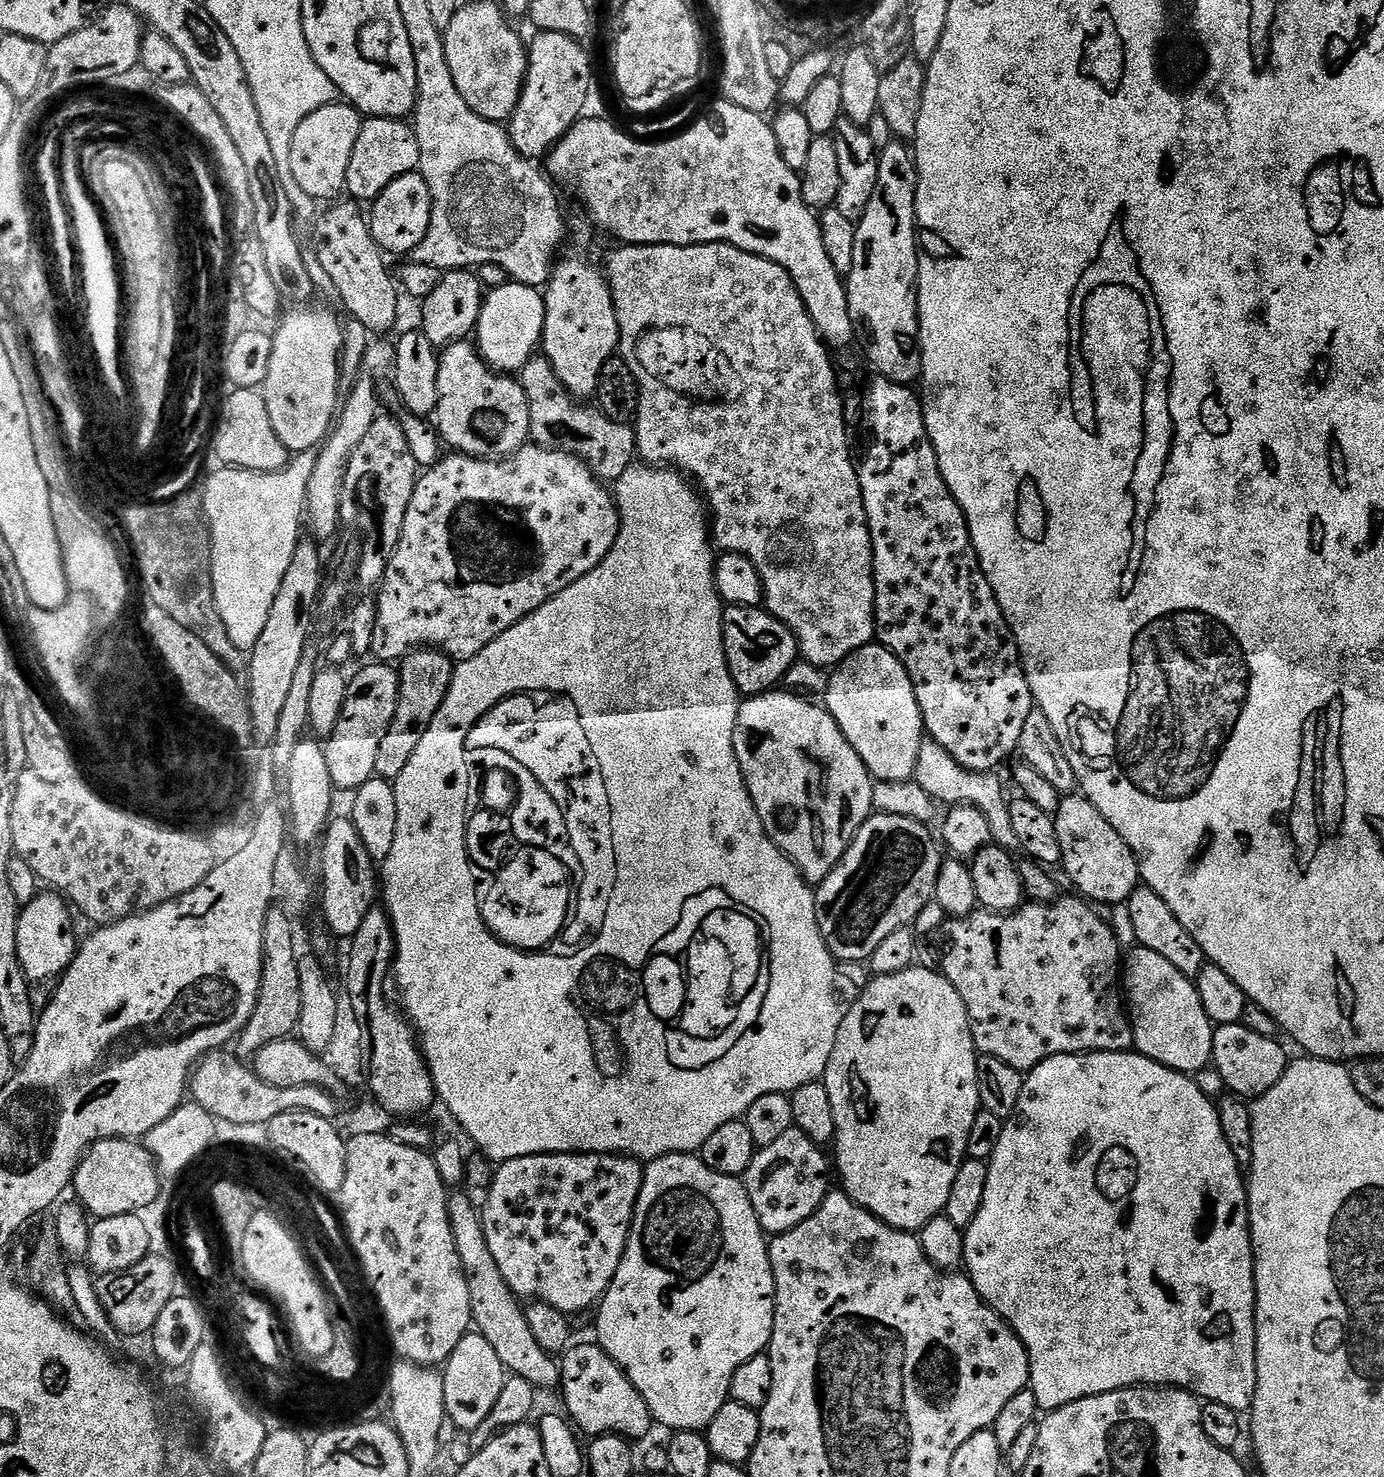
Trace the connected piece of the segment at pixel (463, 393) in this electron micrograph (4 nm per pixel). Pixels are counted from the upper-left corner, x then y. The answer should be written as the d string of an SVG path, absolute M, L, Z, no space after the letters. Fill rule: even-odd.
M461 342L458 344L449 344L447 348L439 353L440 365L438 366L437 376L437 408L434 413L434 427L439 433L441 441L445 445L448 444L449 449L455 450L457 453L465 456L473 456L479 460L503 460L506 456L513 456L519 448L529 443L532 431L530 430L530 406L526 402L526 390L522 390L519 379L515 375L497 372L496 369L490 367L484 359L480 357L480 349L475 343Z

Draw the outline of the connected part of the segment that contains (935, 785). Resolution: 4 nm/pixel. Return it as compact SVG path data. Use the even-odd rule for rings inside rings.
M931 740L920 745L918 762L916 763L914 781L918 783L926 794L935 802L944 806L954 804L972 804L986 814L990 822L992 841L997 847L1013 851L1019 847L1014 826L1011 823L1009 799L1004 794L1004 786L996 772L972 772L958 766L954 758L943 750L942 746ZM944 803L944 804L943 804Z

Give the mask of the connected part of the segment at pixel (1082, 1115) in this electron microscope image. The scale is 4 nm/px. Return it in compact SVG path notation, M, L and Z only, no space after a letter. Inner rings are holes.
M1135 1050L1126 1052L1085 1052L1074 1056L1055 1056L1046 1058L1038 1066L1027 1073L1022 1086L1022 1098L1018 1098L1018 1106L1014 1114L1004 1121L1002 1139L998 1142L998 1150L994 1150L991 1160L987 1161L988 1177L986 1178L986 1194L982 1196L982 1210L974 1218L964 1234L964 1262L966 1275L978 1294L998 1313L1005 1322L1018 1334L1028 1355L1028 1379L1030 1391L1036 1399L1037 1409L1045 1413L1052 1412L1067 1404L1078 1402L1082 1398L1090 1398L1107 1392L1117 1392L1123 1388L1137 1386L1167 1386L1181 1388L1193 1396L1209 1404L1230 1406L1230 1410L1241 1414L1247 1413L1254 1402L1256 1393L1256 1255L1252 1253L1252 1227L1248 1225L1248 1185L1242 1165L1236 1160L1233 1150L1222 1130L1219 1121L1219 1110L1214 1100L1208 1097L1195 1085L1191 1075L1176 1072L1164 1064L1141 1056Z

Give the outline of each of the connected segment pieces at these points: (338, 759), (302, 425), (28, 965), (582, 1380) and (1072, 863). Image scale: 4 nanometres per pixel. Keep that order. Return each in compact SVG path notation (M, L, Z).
M371 662L355 677L351 677L342 714L331 736L323 745L335 789L356 792L367 780L376 776L378 750L382 738L392 725L400 689L400 673L391 663Z
M296 306L288 317L279 321L280 329L272 336L270 370L262 385L266 410L270 410L270 422L274 422L274 434L282 438L289 453L306 452L315 449L327 437L338 412L336 391L340 388L340 347L344 340L336 324L323 324L308 306Z
M55 890L41 891L30 903L23 905L18 918L18 962L22 962L22 970L26 970L29 981L52 980L64 975L70 962L76 956L78 936L76 940L76 924L72 921L73 909L67 899Z
M577 1343L569 1347L559 1361L560 1385L571 1423L588 1438L613 1434L625 1438L646 1435L654 1428L654 1421L642 1394L628 1381L628 1375L605 1354L599 1343L591 1343Z
M1068 794L1061 799L1054 817L1058 838L1062 846L1062 870L1072 880L1072 888L1081 897L1089 901L1104 903L1111 906L1123 905L1134 894L1136 888L1141 887L1140 867L1136 861L1136 855L1130 850L1128 843L1102 818L1098 806L1094 806L1082 794Z

